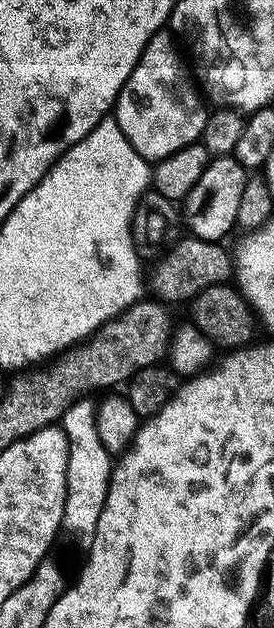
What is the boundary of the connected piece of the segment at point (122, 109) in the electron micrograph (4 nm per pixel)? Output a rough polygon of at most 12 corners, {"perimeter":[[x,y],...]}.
{"perimeter":[[173,33],[152,35],[112,110],[140,156],[197,142],[208,116]]}

